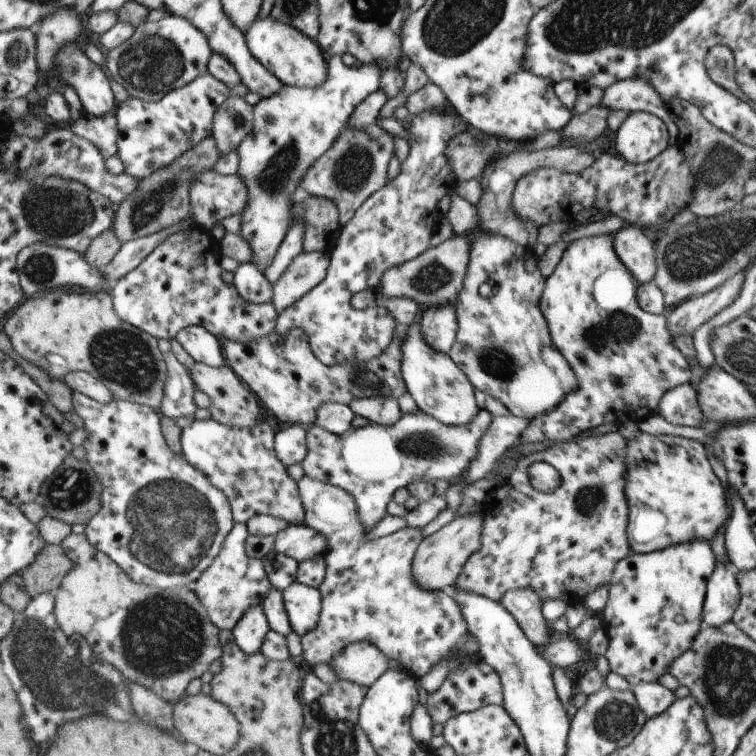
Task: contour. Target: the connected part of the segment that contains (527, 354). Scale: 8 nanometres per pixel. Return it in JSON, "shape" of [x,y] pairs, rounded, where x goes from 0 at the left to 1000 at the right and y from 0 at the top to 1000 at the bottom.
{"shape":[[[601,247],[594,253],[594,259],[597,269],[590,286],[601,311],[614,312],[624,320],[619,357],[602,399],[606,437],[594,471],[619,497],[627,512],[664,532],[677,549],[705,554],[728,545],[754,519],[765,516],[765,500],[751,476],[731,454],[722,422],[714,410],[714,397],[722,373],[712,352],[714,336],[708,333],[704,325],[688,325],[665,312],[640,307],[635,302],[635,286],[630,271],[603,257]]]}

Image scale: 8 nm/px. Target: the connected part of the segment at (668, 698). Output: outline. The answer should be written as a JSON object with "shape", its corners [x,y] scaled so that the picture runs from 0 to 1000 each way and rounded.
{"shape":[[[847,902],[836,909],[836,914],[847,939],[857,951],[884,939],[896,925],[892,915],[870,902]]]}

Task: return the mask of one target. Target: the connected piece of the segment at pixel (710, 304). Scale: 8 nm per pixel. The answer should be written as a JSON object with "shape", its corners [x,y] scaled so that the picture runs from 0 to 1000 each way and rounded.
{"shape":[[[987,357],[963,368],[960,373],[955,373],[950,381],[944,381],[937,389],[913,393],[898,403],[893,403],[882,419],[886,444],[889,447],[917,444],[925,431],[972,399],[979,392],[984,370],[987,370]]]}

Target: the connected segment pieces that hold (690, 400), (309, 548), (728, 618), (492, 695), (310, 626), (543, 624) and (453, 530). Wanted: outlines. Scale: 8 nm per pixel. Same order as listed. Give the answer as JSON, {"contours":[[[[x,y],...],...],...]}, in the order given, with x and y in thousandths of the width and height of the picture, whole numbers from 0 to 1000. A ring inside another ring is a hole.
{"contours":[[[[907,507],[884,516],[870,532],[870,550],[894,562],[917,562],[930,558],[917,508]]],[[[382,694],[364,708],[362,731],[373,731],[388,738],[393,745],[413,741],[418,735],[430,738],[433,731],[431,712],[421,704],[398,694]]],[[[947,743],[947,754],[937,766],[929,808],[933,828],[952,831],[955,825],[968,824],[968,815],[979,802],[980,790],[972,759],[974,754],[963,743]]],[[[635,868],[624,870],[615,884],[598,884],[586,905],[574,915],[566,918],[562,931],[573,958],[587,958],[608,943],[632,939],[643,933],[665,933],[667,918],[659,889],[640,876]]],[[[392,767],[373,782],[373,794],[386,833],[392,839],[398,843],[418,831],[426,807],[423,780]]],[[[685,778],[669,782],[661,795],[680,816],[698,847],[705,853],[720,857],[726,847],[728,828],[714,808],[714,788],[704,778]]],[[[638,673],[616,683],[604,683],[579,704],[560,712],[545,743],[548,770],[566,783],[594,782],[607,765],[614,746],[627,730],[636,725],[639,701]]]]}

